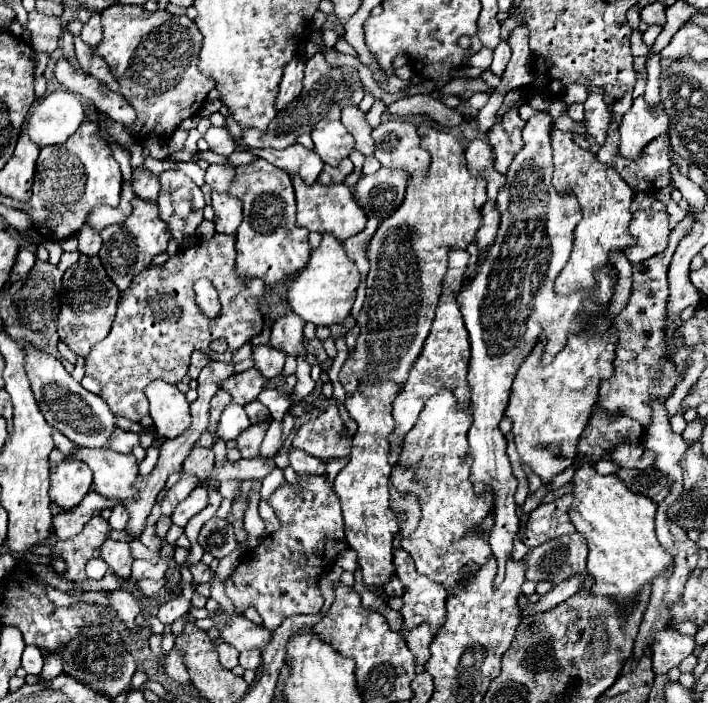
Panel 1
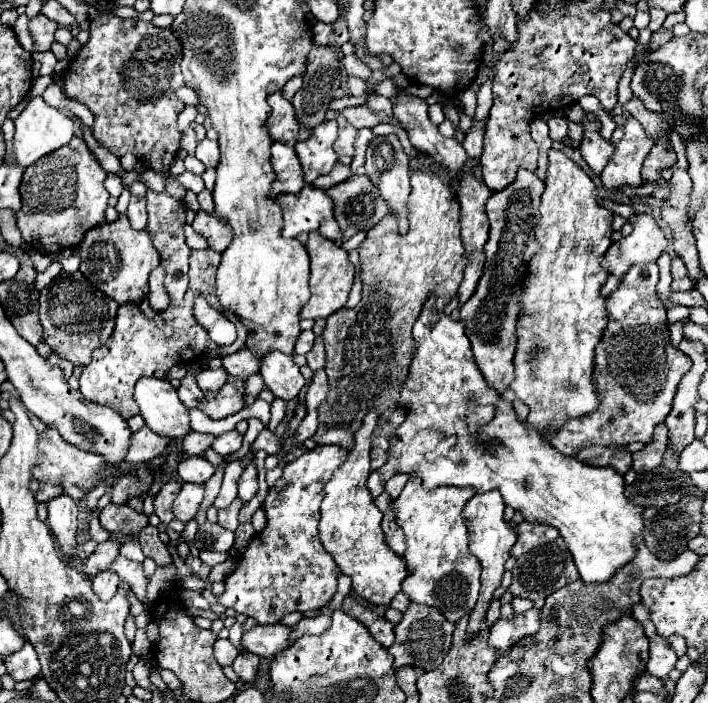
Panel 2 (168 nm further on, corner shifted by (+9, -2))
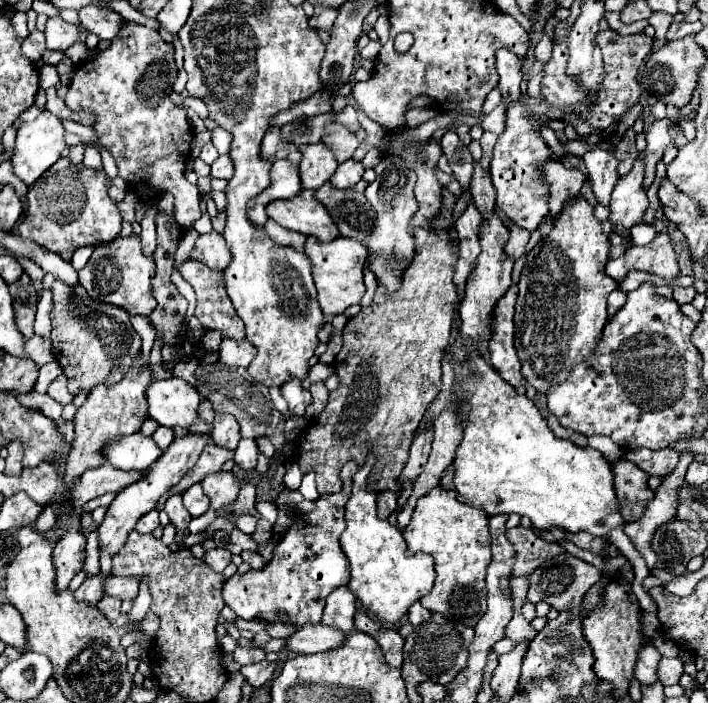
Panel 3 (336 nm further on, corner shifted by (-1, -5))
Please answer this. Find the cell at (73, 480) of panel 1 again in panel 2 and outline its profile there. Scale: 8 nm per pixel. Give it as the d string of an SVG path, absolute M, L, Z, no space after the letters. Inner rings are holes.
M68 494L54 496L48 504L48 526L54 532L64 556L76 552L76 526L78 526L78 502Z

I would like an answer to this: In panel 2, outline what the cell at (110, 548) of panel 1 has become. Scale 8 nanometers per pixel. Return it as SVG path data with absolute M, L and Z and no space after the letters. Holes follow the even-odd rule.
M110 568L102 570L92 580L92 590L96 592L96 596L100 596L100 600L110 600L110 596L116 592L116 588L118 588L118 576Z

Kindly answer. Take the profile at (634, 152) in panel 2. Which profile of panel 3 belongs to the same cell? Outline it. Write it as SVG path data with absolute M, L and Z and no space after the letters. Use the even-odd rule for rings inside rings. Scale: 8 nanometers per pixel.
M638 159L632 171L626 177L620 177L612 191L608 221L612 223L612 231L620 235L626 245L632 243L630 229L642 223L644 213L648 209L648 197L642 191L642 179L644 179L642 159Z

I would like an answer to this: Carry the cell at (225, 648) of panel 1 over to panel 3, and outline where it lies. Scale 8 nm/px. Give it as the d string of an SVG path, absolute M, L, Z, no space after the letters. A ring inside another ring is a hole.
M246 645L246 647L238 647L238 649L234 651L234 661L236 661L236 663L240 661L240 665L258 663L258 661L262 661L264 657L266 657L266 651L262 651L260 647L250 647L250 645Z

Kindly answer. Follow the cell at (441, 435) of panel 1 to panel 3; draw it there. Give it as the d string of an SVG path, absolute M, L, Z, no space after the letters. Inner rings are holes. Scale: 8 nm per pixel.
M434 487L426 497L418 499L412 521L404 527L406 543L412 551L430 553L436 561L434 589L420 603L448 619L474 627L486 613L486 567L490 565L490 531L488 515L482 509L462 503L453 490Z

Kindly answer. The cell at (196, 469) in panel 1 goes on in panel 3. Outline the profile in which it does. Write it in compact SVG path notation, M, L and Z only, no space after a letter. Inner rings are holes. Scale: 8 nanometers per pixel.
M214 473L202 481L202 487L210 499L210 509L222 509L236 501L240 481L234 473Z

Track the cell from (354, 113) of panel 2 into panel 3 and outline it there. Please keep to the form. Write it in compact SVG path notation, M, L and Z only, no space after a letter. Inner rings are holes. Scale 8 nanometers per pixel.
M344 107L338 115L336 115L336 121L346 125L348 131L358 131L360 123L358 123L358 115L356 115L356 109L354 107Z

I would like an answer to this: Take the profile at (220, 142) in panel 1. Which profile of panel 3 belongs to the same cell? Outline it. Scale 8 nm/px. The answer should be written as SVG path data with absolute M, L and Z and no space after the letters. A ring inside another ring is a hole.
M220 155L214 163L212 163L212 177L218 179L230 179L234 175L234 167L232 167L232 159L228 155Z

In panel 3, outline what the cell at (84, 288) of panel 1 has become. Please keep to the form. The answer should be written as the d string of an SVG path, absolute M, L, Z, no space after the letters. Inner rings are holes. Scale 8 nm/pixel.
M54 281L52 295L54 295L54 307L50 311L52 355L62 365L62 371L68 379L68 391L76 397L76 395L80 395L80 391L90 393L96 385L112 387L114 383L118 383L126 375L126 371L132 367L132 361L140 355L140 349L142 349L142 339L134 331L134 327L130 323L130 315L126 315L126 311L122 311L120 307L108 305L108 303L94 303L94 299L90 299L86 295L86 289L82 289L82 285L74 287L74 291L70 291L70 287L66 287L64 283Z

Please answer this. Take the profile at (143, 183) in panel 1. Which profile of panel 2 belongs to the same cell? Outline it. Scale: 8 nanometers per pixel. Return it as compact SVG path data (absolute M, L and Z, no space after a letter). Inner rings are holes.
M132 198L128 204L128 218L130 218L132 228L136 230L146 228L146 200Z

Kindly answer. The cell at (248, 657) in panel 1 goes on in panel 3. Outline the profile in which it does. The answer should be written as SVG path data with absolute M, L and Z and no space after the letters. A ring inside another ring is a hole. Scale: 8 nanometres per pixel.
M260 661L260 663L252 663L252 665L244 665L240 669L244 679L252 687L260 687L266 681L270 681L274 677L274 671L276 671L276 663L270 663L270 661Z

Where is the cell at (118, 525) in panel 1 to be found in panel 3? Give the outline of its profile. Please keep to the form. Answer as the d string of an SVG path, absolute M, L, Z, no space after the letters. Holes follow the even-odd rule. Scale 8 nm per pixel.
M154 509L154 511L146 513L146 515L136 523L136 531L138 531L138 533L152 533L158 525L160 525L160 523L158 523L158 511Z

